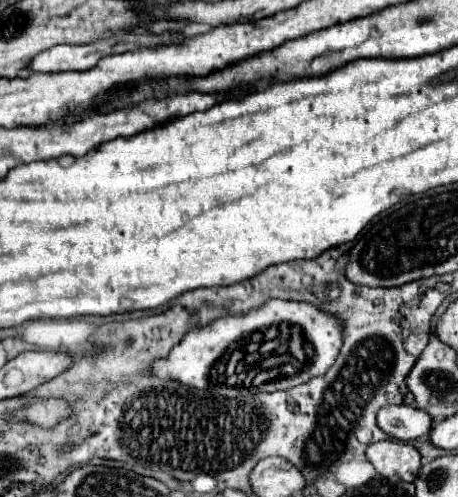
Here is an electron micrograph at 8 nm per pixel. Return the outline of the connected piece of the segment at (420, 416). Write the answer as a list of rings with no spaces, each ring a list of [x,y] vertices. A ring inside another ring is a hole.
[[[388,405],[378,411],[378,427],[400,441],[418,439],[432,431],[432,417],[412,405]]]

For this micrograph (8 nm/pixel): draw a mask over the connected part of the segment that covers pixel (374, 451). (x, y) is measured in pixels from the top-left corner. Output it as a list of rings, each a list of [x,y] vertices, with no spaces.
[[[390,439],[370,443],[366,457],[382,477],[398,477],[402,481],[414,481],[422,467],[422,455],[416,447]]]

